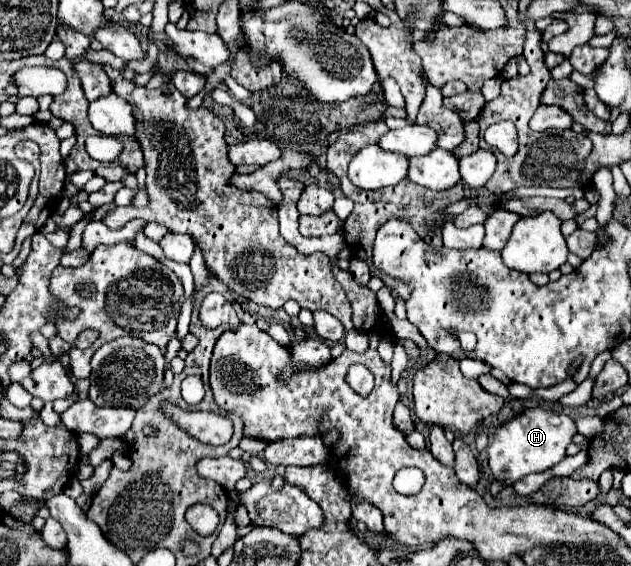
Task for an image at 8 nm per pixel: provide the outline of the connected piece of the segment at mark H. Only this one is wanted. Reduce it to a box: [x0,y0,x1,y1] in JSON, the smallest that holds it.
[487,408,577,486]

